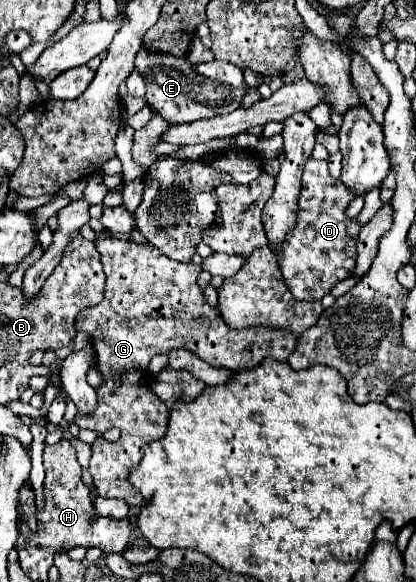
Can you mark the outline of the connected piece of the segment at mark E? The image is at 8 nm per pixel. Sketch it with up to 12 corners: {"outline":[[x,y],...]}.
{"outline":[[146,51],[136,71],[168,123],[232,113],[244,91],[202,79],[188,59]]}

